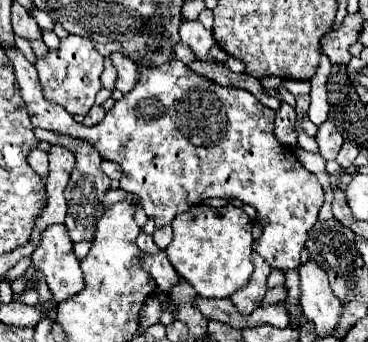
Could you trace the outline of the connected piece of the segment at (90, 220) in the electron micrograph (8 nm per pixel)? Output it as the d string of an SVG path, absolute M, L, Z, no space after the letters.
M34 128L34 134L38 140L46 140L48 144L60 144L66 146L70 152L74 152L76 156L76 170L70 176L70 182L66 186L66 202L68 202L68 214L66 214L66 228L70 232L70 238L74 242L82 242L82 240L92 240L96 234L96 224L102 218L102 214L106 212L102 198L104 194L110 190L110 178L102 172L100 168L100 154L96 154L94 146L88 146L88 142L74 142L74 138L68 138L64 134L52 134L48 130L42 128Z

